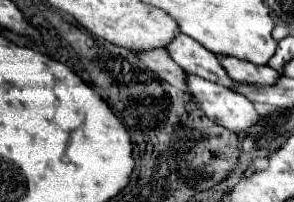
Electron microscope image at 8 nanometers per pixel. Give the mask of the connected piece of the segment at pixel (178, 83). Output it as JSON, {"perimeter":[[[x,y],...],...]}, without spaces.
{"perimeter":[[[149,50],[149,52],[141,52],[137,54],[139,60],[151,70],[155,72],[161,80],[169,82],[171,86],[179,88],[181,92],[189,92],[187,84],[185,84],[185,78],[187,78],[187,72],[173,62],[173,58],[169,56],[167,50]]]}

